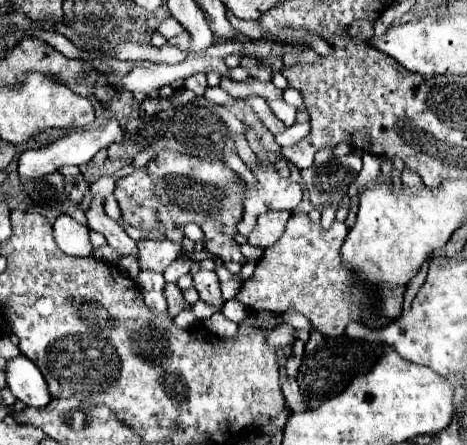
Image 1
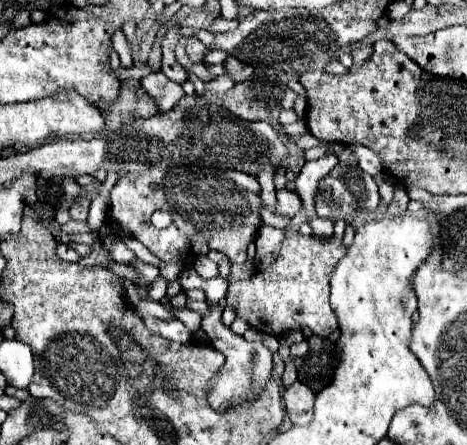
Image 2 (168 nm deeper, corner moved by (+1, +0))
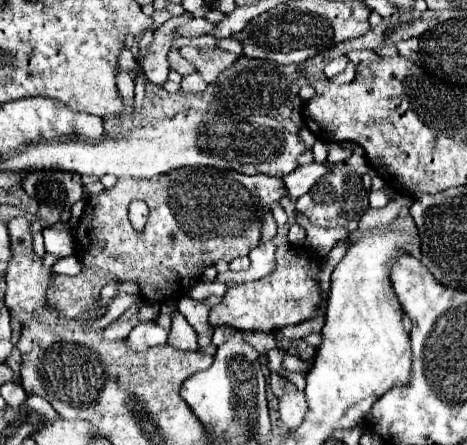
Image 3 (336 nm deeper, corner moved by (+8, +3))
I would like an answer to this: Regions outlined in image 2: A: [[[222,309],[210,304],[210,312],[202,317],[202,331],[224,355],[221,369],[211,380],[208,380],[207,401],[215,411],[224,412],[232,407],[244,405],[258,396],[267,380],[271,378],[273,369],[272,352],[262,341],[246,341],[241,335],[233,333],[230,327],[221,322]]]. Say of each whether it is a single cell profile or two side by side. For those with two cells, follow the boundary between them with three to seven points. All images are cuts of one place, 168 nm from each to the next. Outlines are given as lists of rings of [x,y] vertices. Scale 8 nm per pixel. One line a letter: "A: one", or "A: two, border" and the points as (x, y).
A: one

